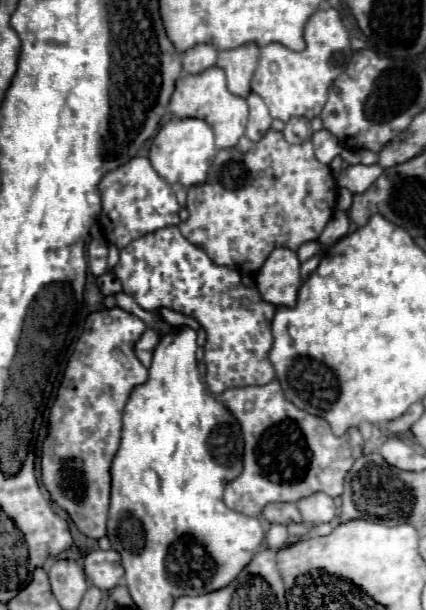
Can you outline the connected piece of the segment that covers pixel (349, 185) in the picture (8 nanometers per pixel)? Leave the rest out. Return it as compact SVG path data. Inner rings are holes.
M356 164L356 166L346 166L342 170L342 174L338 176L338 186L350 190L352 194L362 194L364 190L368 190L368 186L382 174L382 168L378 164L372 166L364 166L364 164Z

